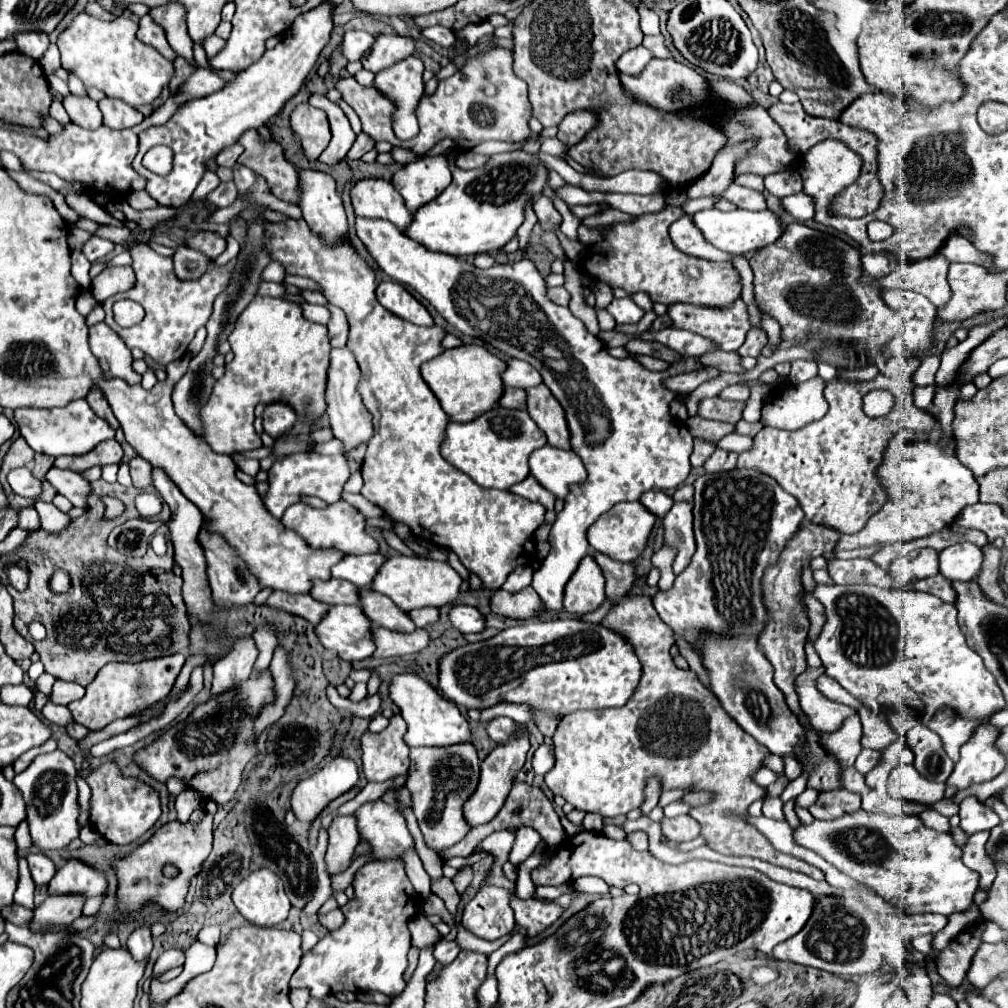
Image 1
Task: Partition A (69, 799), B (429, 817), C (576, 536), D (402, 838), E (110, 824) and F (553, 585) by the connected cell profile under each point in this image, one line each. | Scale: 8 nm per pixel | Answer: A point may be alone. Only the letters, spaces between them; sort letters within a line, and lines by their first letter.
A
B
C F
D
E

